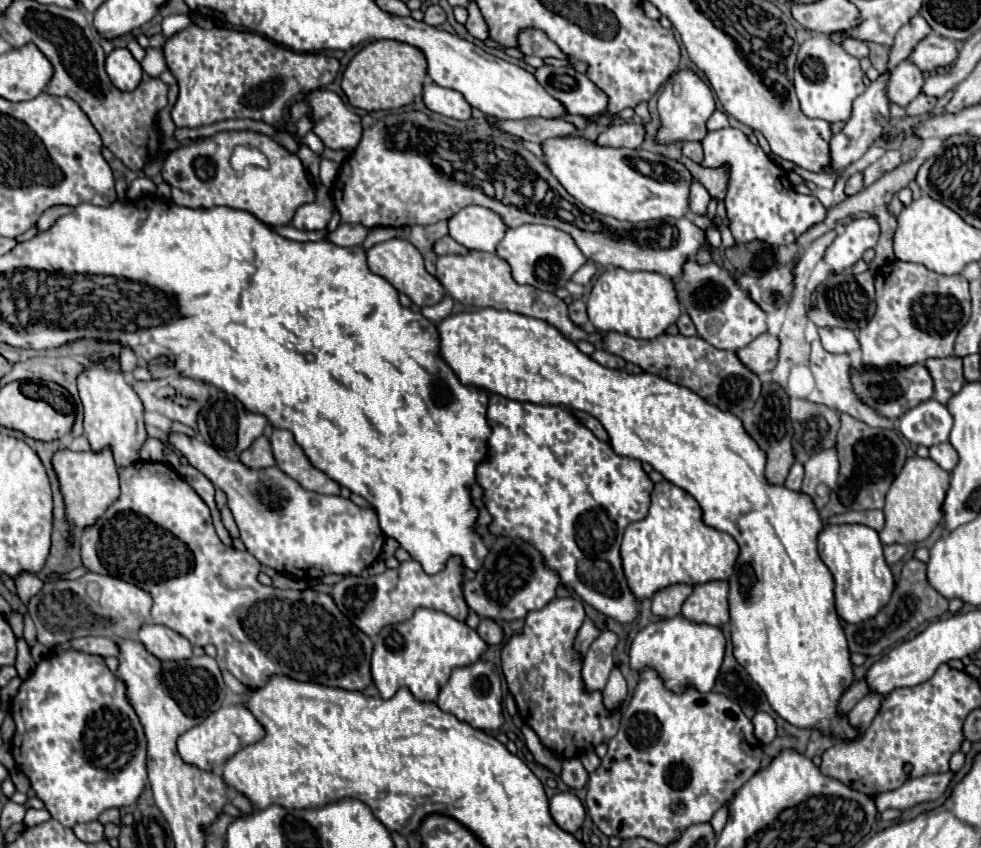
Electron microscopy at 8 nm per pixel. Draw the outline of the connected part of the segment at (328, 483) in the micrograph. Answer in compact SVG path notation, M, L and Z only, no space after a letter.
M274 429L270 435L270 443L272 443L276 465L286 475L296 479L304 489L314 493L324 493L324 495L340 493L340 485L310 463L310 459L304 455L302 447L296 443L290 431Z

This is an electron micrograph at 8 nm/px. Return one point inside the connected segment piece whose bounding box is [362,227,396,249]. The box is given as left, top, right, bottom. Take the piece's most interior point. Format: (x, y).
(380, 234)

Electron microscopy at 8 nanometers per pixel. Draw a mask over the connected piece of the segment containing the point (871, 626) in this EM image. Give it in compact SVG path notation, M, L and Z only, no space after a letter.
M910 559L902 567L900 581L894 587L892 599L888 601L888 605L882 607L878 615L874 615L872 619L868 619L864 623L858 623L858 625L846 623L844 625L848 647L852 653L862 653L866 657L880 655L884 649L900 643L910 631L920 627L924 621L938 619L946 611L948 611L948 599L942 597L936 589L932 589L930 583L926 581L926 565L918 559Z

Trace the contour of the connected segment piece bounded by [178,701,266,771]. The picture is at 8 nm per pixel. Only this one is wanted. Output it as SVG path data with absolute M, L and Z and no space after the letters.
M238 701L238 703L222 705L204 723L200 723L200 725L192 727L190 731L186 731L178 739L178 753L186 763L196 765L198 769L204 769L204 771L212 771L216 767L222 767L240 749L260 741L264 735L266 735L266 731L260 725L260 721L252 715L252 711L248 711L244 701Z

